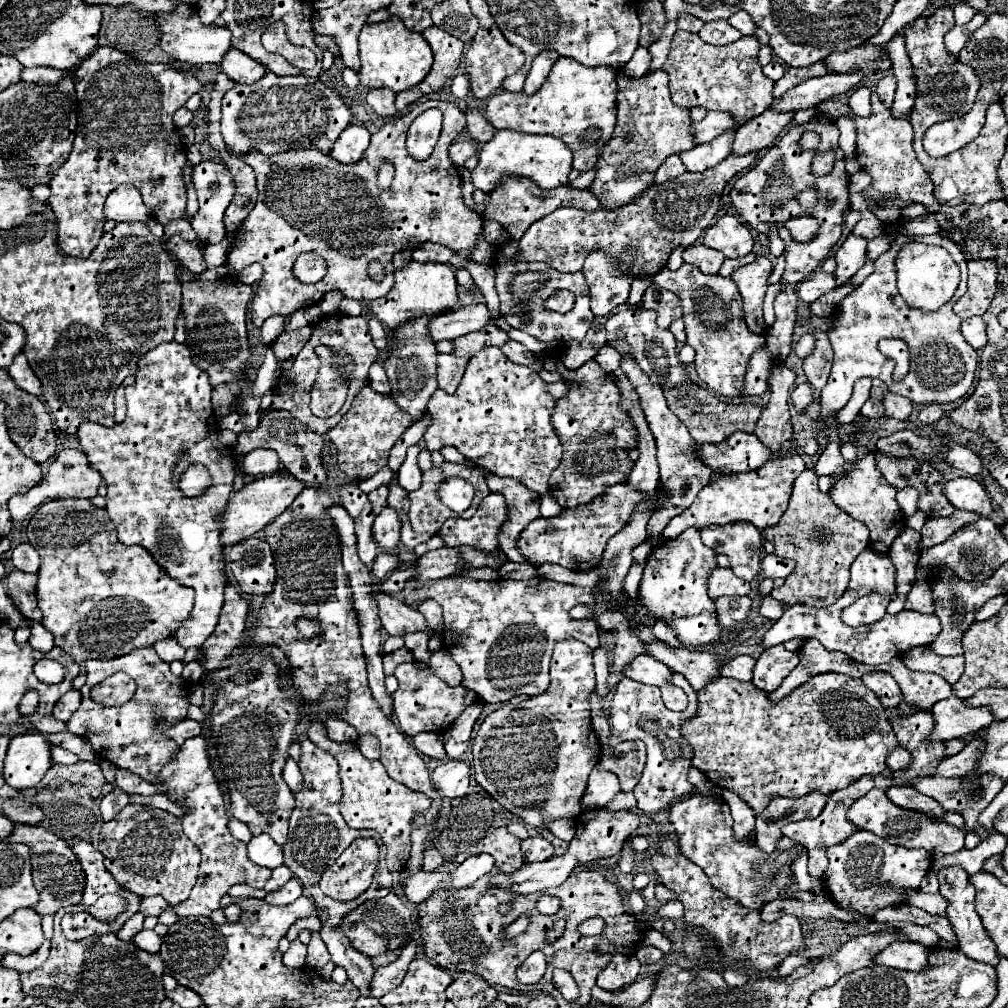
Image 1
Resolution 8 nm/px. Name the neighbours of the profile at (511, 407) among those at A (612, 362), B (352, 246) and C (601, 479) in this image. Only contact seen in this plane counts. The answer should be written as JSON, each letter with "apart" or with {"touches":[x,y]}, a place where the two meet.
{"A":"apart","B":"apart","C":{"touches":[560,444]}}

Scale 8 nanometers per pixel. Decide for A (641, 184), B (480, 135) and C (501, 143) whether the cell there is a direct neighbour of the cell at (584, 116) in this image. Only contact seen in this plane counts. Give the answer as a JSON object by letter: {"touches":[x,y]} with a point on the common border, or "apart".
{"A":{"touches":[615,119]},"B":{"touches":[488,121]},"C":{"touches":[545,135]}}

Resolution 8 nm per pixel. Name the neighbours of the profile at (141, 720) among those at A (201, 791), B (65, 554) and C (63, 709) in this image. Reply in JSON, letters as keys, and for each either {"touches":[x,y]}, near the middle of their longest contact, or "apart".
{"A":{"touches":[167,764]},"B":{"touches":[118,656]},"C":{"touches":[78,707]}}

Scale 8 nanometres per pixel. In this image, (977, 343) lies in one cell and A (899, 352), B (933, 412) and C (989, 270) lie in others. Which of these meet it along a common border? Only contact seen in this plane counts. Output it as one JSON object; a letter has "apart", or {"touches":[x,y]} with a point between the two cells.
{"A":"apart","B":"apart","C":{"touches":[972,317]}}

